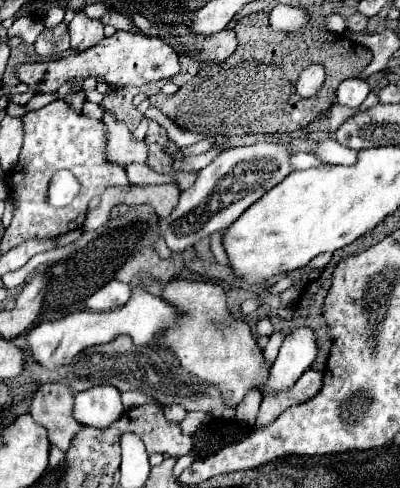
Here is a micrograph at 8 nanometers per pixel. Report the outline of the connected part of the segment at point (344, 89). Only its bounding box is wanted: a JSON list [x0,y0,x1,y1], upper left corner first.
[337,78,369,108]

